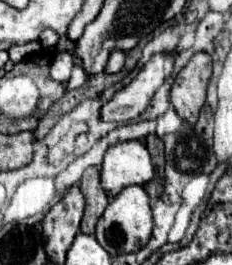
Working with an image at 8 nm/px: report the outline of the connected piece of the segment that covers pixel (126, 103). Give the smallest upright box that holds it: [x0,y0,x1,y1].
[101,51,175,121]

